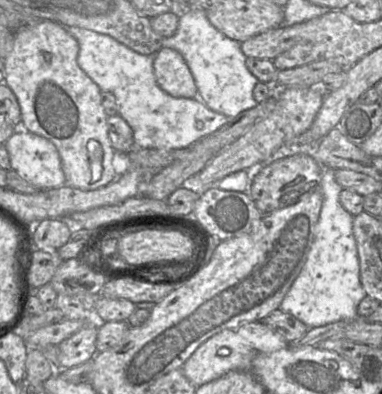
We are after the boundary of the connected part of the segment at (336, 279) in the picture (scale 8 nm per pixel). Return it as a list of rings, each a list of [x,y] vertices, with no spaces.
[[[323,168],[319,189],[323,203],[314,228],[313,243],[300,273],[279,306],[280,310],[293,315],[308,328],[358,318],[357,306],[366,296],[360,282],[353,216],[340,203],[343,188],[335,180],[334,169]]]

